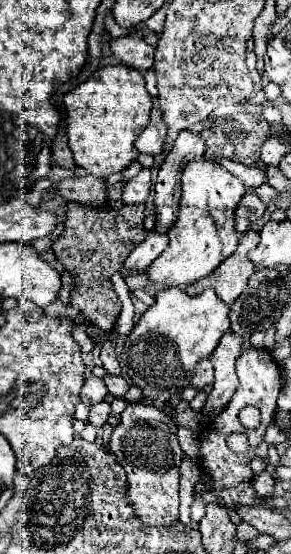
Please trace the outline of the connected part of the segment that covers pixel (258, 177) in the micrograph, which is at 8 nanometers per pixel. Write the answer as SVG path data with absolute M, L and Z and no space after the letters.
M219 161L227 171L231 171L235 177L239 177L247 187L259 187L267 183L267 171L259 167L243 167L241 163L231 163L231 161Z

